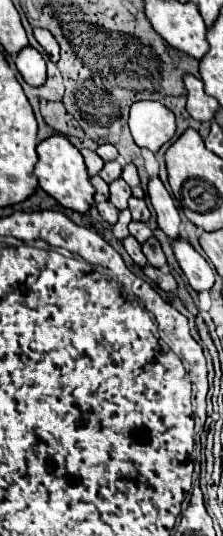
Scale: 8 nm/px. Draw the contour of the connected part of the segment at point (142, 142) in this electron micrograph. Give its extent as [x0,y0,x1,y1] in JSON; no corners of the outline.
[129,100,175,152]

